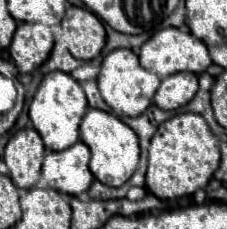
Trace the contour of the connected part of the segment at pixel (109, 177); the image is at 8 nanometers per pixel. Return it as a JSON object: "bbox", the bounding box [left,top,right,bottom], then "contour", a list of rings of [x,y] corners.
{"bbox":[79,109,139,187],"contour":[[[89,109],[81,121],[79,133],[81,141],[91,151],[89,169],[97,181],[101,181],[107,187],[121,187],[135,173],[139,163],[139,139],[131,131],[131,127],[127,127],[115,115],[99,109]]]}

